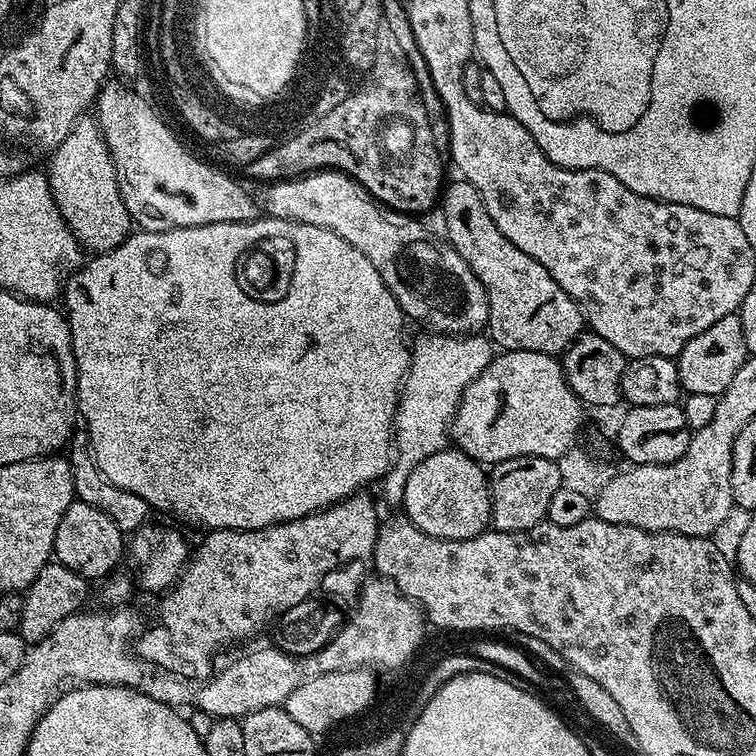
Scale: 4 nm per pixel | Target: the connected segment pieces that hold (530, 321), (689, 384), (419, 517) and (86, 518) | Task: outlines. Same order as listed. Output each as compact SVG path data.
M456 178L442 192L447 243L474 270L488 299L487 335L497 349L505 352L534 350L547 356L562 354L585 331L586 321L574 298L550 278L550 274L530 254L522 254L486 214L486 206L470 181Z
M739 315L718 318L718 322L702 330L702 334L694 334L694 338L682 346L680 355L675 357L681 389L690 395L708 394L718 398L728 389L730 382L734 382L734 374L738 374L749 355Z
M441 450L438 454L430 454L430 458L418 462L418 466L414 466L410 478L406 478L402 512L414 526L418 526L431 536L437 536L443 540L474 538L489 527L492 519L492 496L488 493L489 477L486 475L485 469L475 460L471 460L465 452L448 451Z
M73 499L66 514L62 514L62 522L58 522L58 534L54 538L52 550L55 559L62 566L74 570L74 574L78 574L83 580L95 582L101 579L100 581L103 581L117 571L116 563L122 558L125 559L126 536L118 530L118 526L114 526L114 522L110 522L110 518L106 518L106 514L102 514L102 510L94 510L94 506Z

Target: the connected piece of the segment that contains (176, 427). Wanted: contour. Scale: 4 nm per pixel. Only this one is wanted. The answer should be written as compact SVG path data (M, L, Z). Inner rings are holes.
M257 218L255 220L243 220L242 222L218 222L206 226L194 226L193 228L175 228L165 232L133 231L116 248L109 252L102 252L91 257L92 261L85 263L83 267L72 273L64 281L62 289L63 311L68 317L70 334L72 335L72 357L76 360L76 402L82 424L88 427L87 443L90 445L92 459L100 467L100 472L114 486L122 486L122 490L130 490L130 494L138 494L148 504L149 509L160 512L169 512L181 525L193 524L203 530L215 530L217 528L241 528L242 530L254 530L265 528L271 524L281 524L287 520L297 520L303 516L309 516L315 512L321 512L332 504L339 504L347 496L357 495L363 484L372 484L384 477L392 467L394 459L394 425L396 422L396 402L398 393L403 385L404 377L408 375L408 362L410 348L404 344L404 324L406 317L404 311L398 306L394 294L382 282L378 270L374 270L370 258L362 254L362 250L354 250L346 238L338 238L330 230L322 230L322 226L310 226L309 224L295 224L293 220L274 220L271 218ZM289 268L292 273L288 281L280 288L280 272Z

